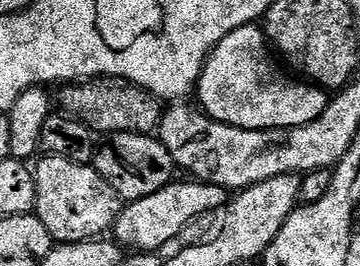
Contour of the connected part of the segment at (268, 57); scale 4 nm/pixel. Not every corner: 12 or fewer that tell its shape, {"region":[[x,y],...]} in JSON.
{"region":[[261,26],[232,29],[202,66],[210,118],[303,127],[328,95],[289,79]]}

